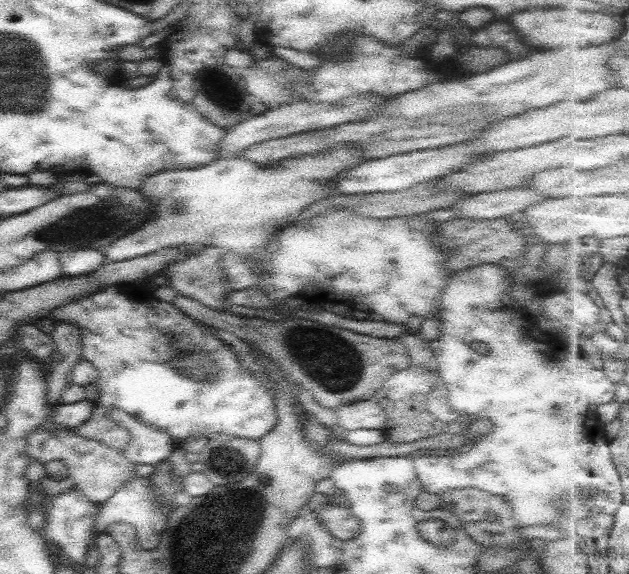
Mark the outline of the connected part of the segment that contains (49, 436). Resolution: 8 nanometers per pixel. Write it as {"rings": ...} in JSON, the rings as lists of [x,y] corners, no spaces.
{"rings":[[[72,430],[32,431],[27,438],[26,451],[29,460],[39,459],[39,462],[43,464],[53,462],[53,460],[62,460],[67,467],[68,476],[75,481],[77,488],[97,504],[111,498],[123,484],[134,478],[133,470],[137,464],[129,462],[124,451],[113,449],[112,446],[99,441],[89,440]]]}

